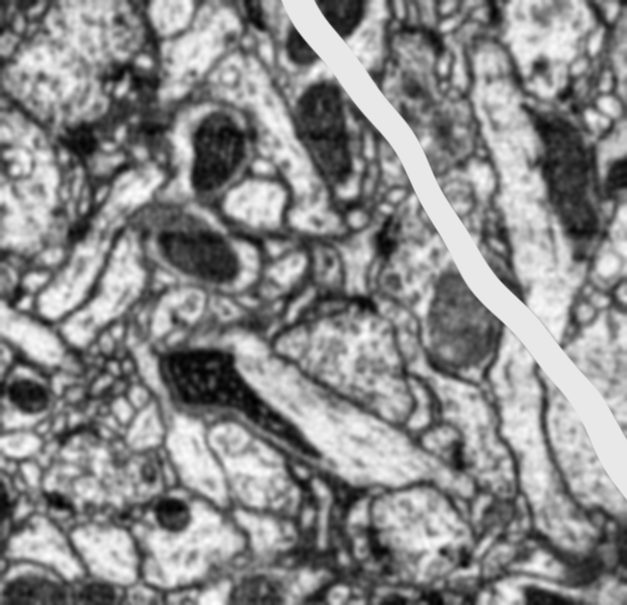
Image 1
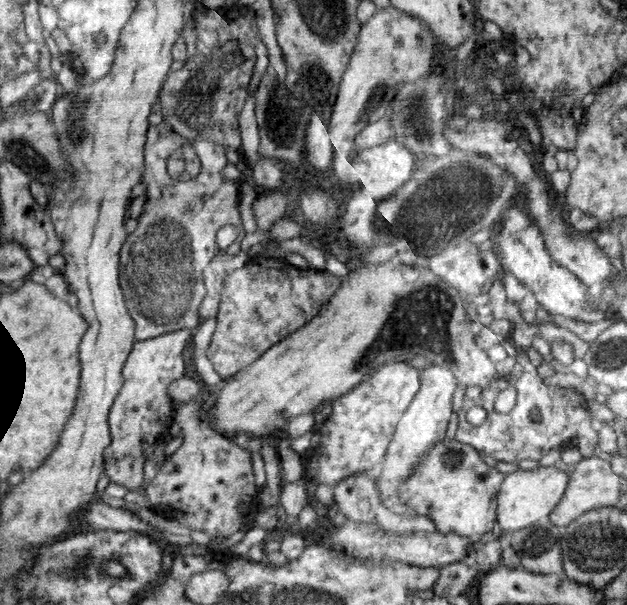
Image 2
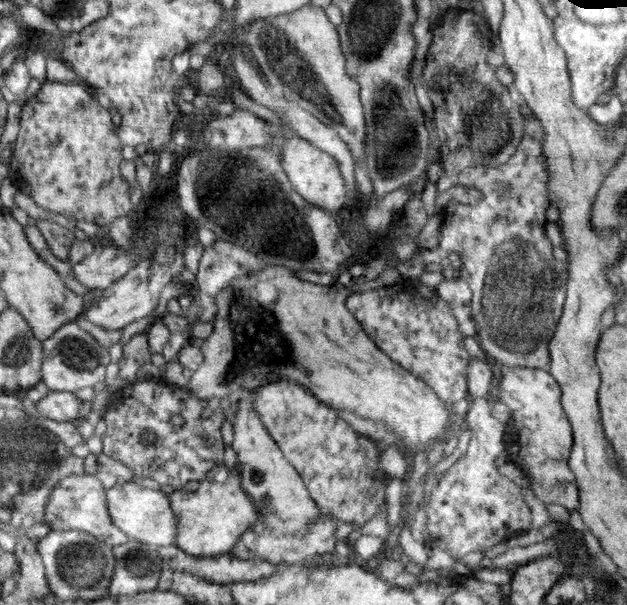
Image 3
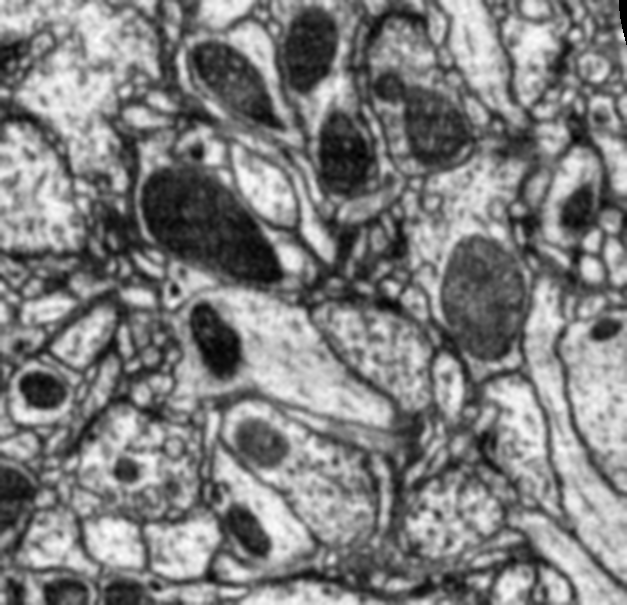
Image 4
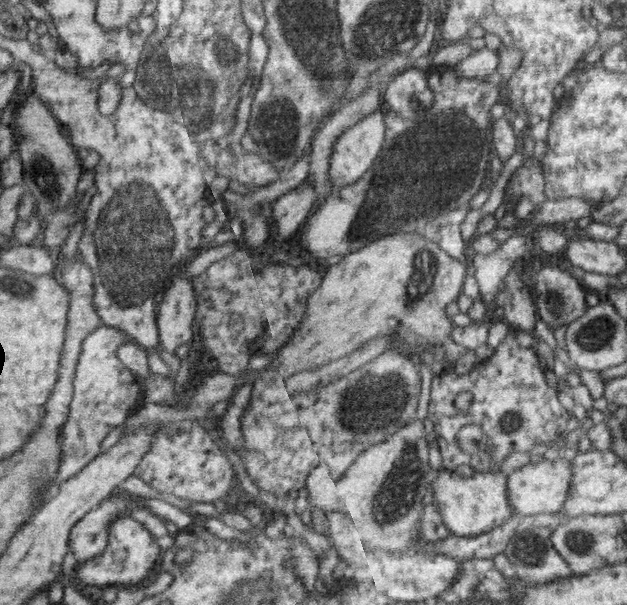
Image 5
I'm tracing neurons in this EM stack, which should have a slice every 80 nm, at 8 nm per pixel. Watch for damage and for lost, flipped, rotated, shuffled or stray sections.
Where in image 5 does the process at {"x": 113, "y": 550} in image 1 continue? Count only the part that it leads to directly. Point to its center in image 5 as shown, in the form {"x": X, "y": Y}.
{"x": 541, "y": 488}

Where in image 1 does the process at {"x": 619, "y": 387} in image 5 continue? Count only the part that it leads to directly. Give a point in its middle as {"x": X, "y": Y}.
{"x": 17, "y": 445}

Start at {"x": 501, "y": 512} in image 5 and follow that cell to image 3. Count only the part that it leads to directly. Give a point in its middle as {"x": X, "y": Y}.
{"x": 209, "y": 521}

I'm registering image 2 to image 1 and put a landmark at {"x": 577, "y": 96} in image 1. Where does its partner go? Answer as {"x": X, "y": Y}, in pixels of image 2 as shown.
{"x": 65, "y": 69}

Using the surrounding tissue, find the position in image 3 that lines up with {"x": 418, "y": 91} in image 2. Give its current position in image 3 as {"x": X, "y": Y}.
{"x": 280, "y": 93}

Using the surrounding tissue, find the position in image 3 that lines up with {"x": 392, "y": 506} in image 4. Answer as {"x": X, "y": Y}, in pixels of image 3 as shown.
{"x": 414, "y": 498}

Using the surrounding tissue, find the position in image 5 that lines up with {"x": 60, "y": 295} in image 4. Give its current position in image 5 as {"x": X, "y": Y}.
{"x": 567, "y": 240}

